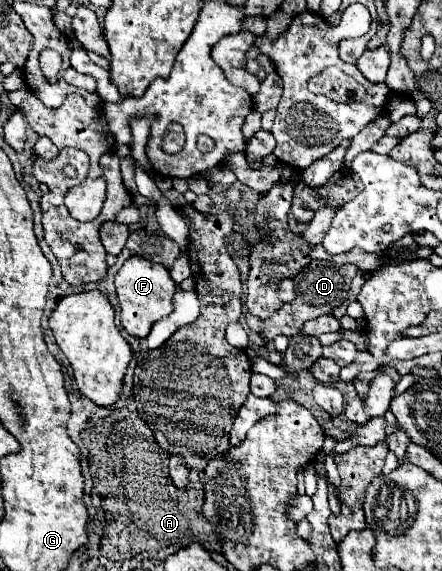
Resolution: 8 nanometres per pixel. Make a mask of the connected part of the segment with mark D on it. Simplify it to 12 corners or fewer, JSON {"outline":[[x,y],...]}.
{"outline":[[312,260],[296,278],[296,300],[268,320],[246,312],[252,332],[296,336],[304,322],[332,314],[358,272]]}

